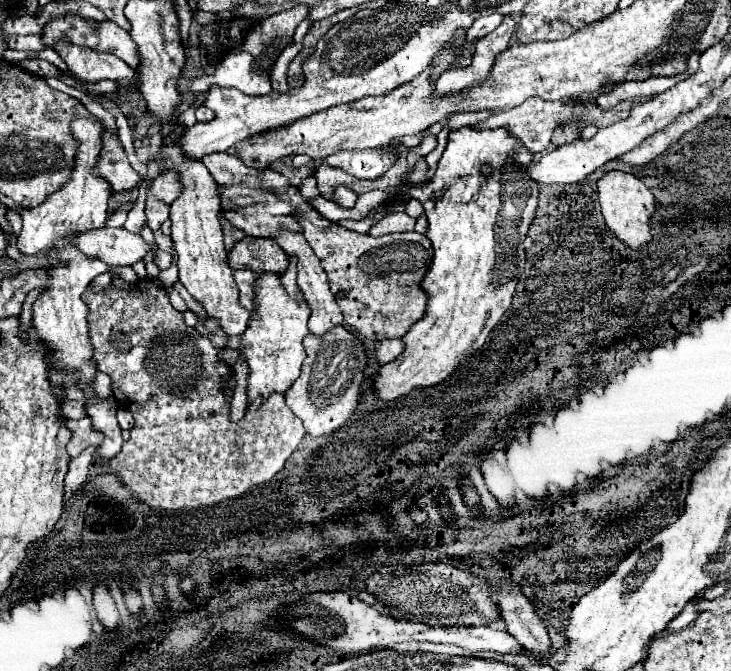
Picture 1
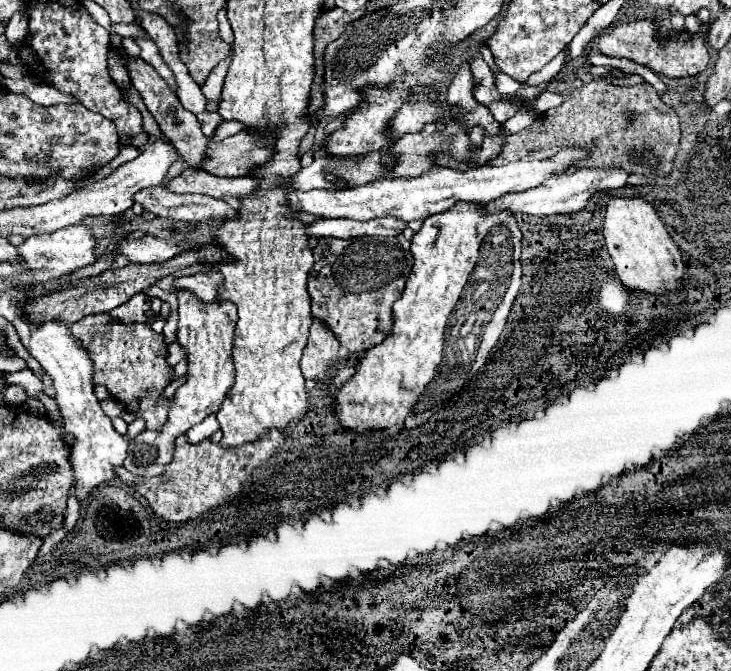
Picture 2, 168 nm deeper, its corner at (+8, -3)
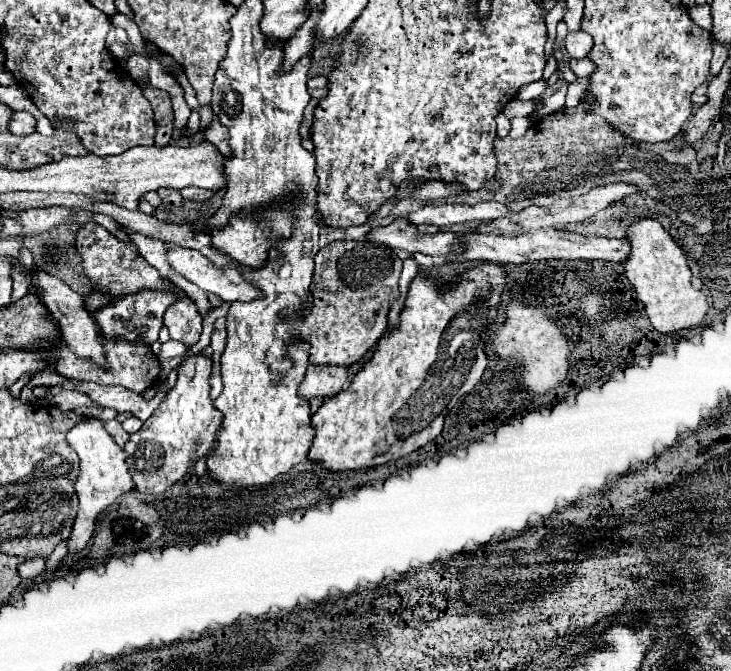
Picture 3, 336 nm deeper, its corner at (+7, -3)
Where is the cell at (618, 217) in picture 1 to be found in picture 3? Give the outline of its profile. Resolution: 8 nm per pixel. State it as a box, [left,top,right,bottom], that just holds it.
[623,216,709,334]

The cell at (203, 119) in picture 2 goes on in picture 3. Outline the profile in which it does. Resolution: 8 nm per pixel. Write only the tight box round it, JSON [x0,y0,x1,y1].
[201,114,231,158]

